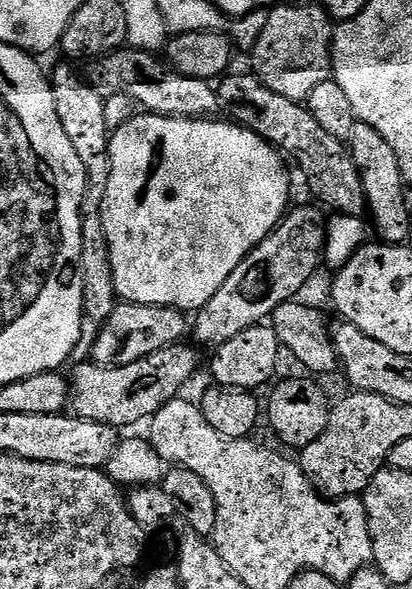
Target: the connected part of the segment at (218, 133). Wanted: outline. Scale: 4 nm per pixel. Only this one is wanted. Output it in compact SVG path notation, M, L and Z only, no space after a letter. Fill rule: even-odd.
M138 113L126 125L111 132L108 141L108 160L110 161L110 181L106 185L104 203L100 206L102 229L106 233L108 252L114 273L117 296L126 303L141 303L155 307L175 307L177 311L195 313L222 289L226 277L238 269L238 265L273 229L278 226L289 210L288 171L281 152L267 143L261 135L255 135L248 127L241 127L235 121L219 123L219 118L175 119L173 115L153 115Z

